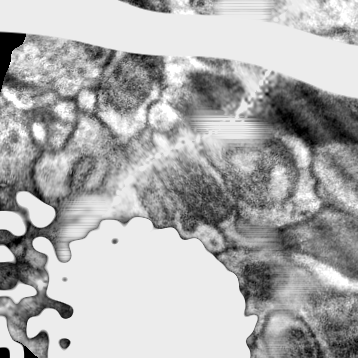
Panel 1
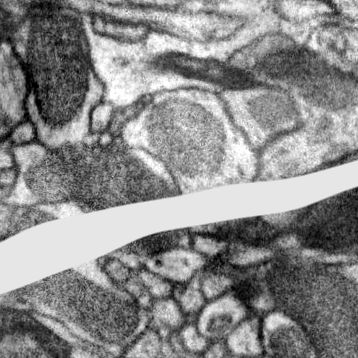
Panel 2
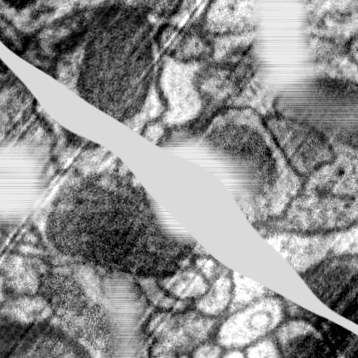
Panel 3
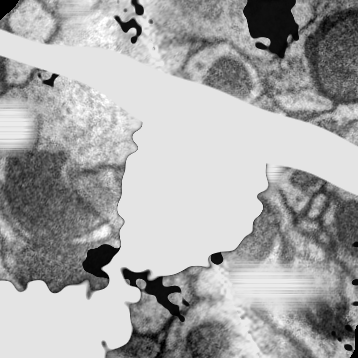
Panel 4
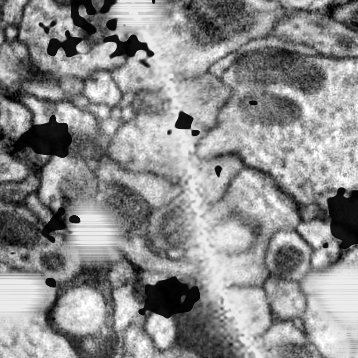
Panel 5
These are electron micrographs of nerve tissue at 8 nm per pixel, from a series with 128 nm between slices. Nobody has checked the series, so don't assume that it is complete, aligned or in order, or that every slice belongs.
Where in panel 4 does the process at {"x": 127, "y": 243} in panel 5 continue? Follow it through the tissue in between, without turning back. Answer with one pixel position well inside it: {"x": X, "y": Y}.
{"x": 313, "y": 101}

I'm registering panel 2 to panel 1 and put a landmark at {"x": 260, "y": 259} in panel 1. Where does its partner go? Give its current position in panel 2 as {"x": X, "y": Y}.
{"x": 235, "y": 271}

